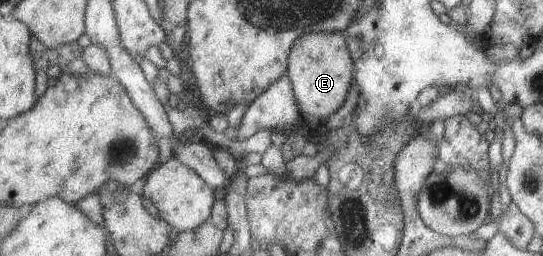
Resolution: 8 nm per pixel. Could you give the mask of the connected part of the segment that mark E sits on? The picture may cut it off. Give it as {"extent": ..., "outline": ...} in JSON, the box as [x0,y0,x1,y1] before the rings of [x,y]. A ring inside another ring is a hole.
{"extent":[286,32,354,125],"outline":[[[341,32],[304,33],[290,47],[286,77],[301,115],[313,125],[324,121],[345,103],[347,88],[351,87],[354,71],[344,38]]]}

